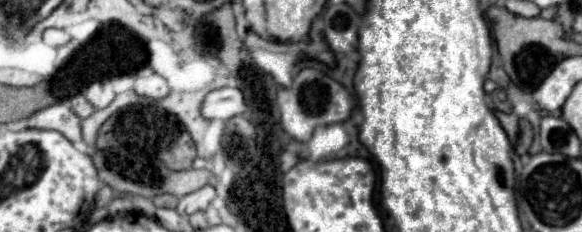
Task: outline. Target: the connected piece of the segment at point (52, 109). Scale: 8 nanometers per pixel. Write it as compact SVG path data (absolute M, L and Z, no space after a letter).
M64 103L50 105L50 107L34 113L32 117L28 117L28 127L54 129L54 131L60 131L70 141L80 141L82 139L80 123L82 123L80 117L70 107L66 107Z

